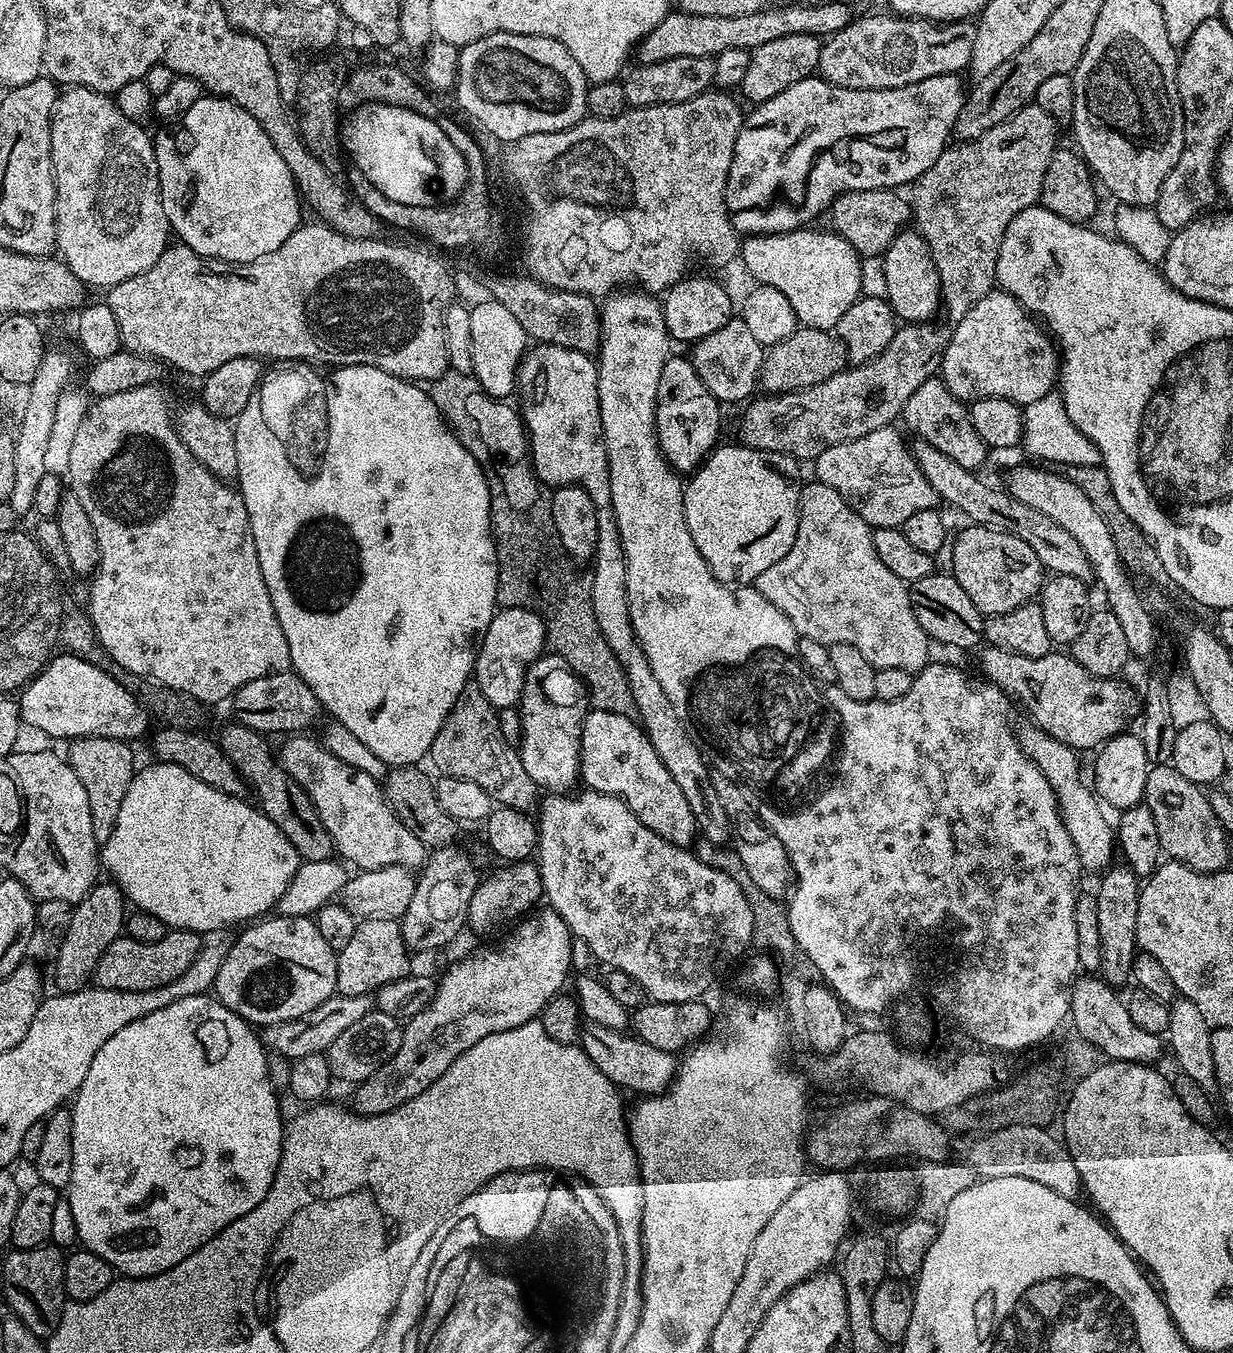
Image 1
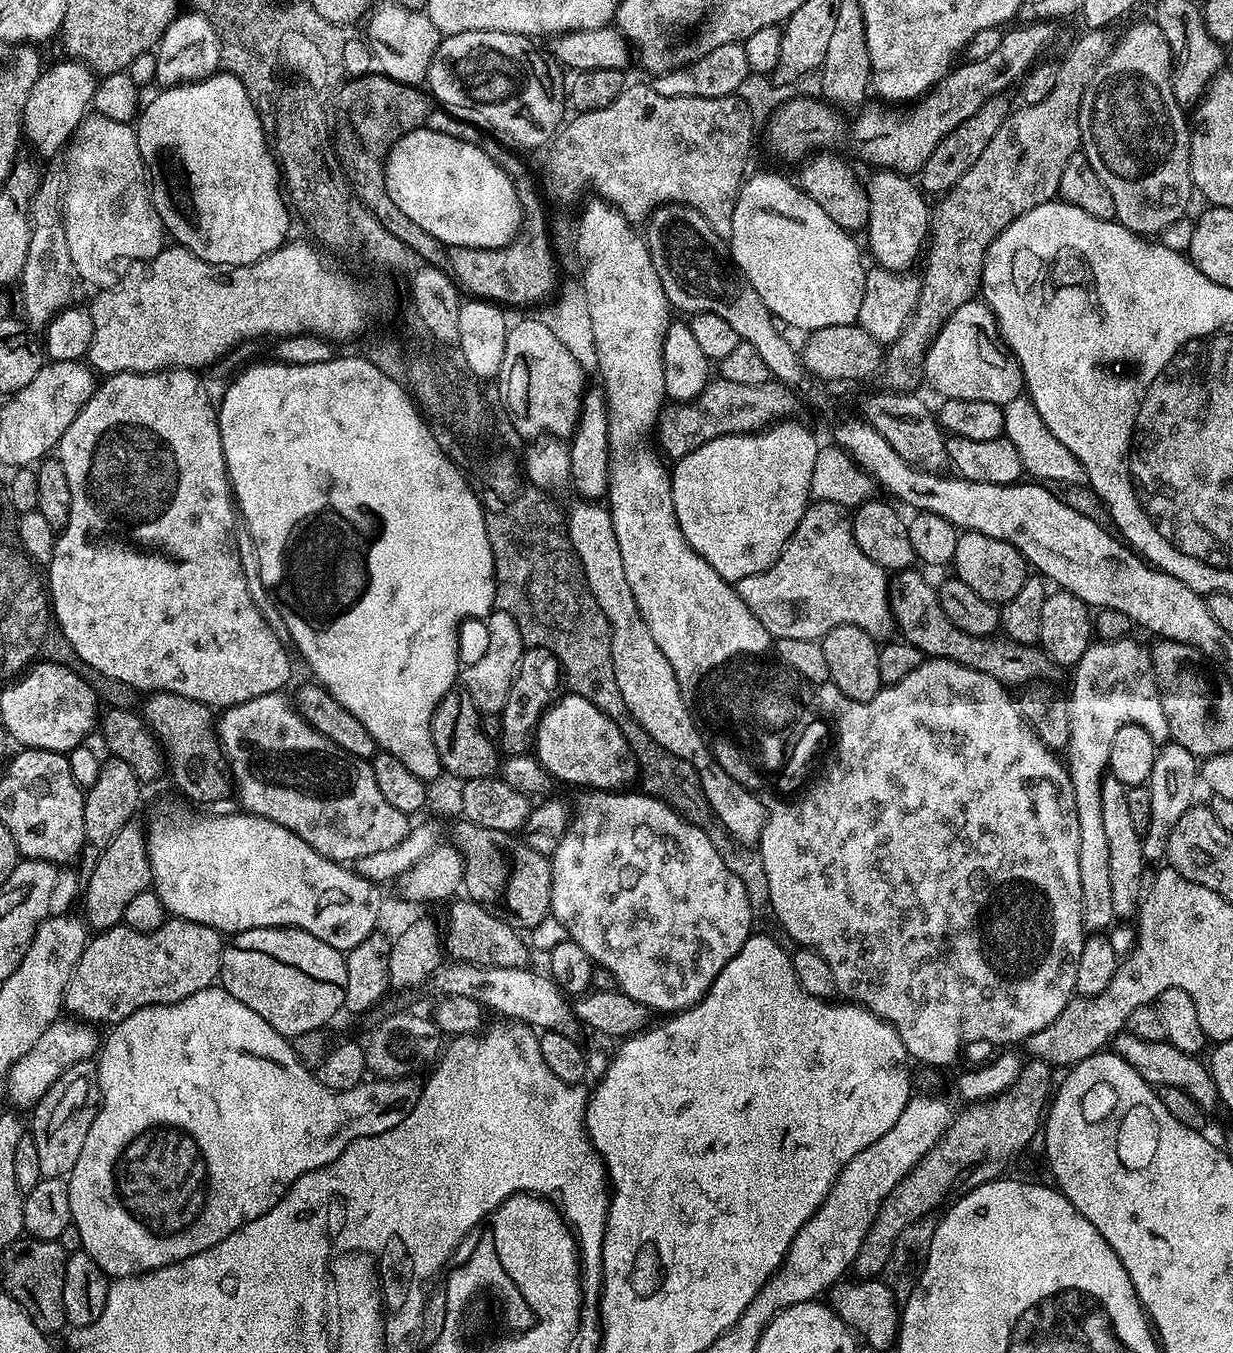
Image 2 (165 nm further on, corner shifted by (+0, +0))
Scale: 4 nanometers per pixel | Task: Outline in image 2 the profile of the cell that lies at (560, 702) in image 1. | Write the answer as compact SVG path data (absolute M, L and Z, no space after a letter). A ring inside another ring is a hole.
M525 647L524 653L520 656L520 663L516 665L516 676L512 679L504 709L498 713L498 744L505 753L524 754L529 751L540 715L557 699L561 691L559 688L562 688L562 673L560 663L554 658L554 654L550 654L550 650L545 648Z

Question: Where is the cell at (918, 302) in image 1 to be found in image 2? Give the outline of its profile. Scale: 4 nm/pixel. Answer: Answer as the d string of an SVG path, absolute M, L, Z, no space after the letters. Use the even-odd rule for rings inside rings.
M891 170L873 171L873 176L866 180L868 189L868 201L870 202L870 214L868 215L868 226L866 235L868 235L868 248L872 251L872 256L879 267L890 270L891 272L907 273L908 268L916 259L921 259L922 253L926 248L926 241L930 236L930 208L925 193L918 187L917 181L911 175L903 172L894 172Z

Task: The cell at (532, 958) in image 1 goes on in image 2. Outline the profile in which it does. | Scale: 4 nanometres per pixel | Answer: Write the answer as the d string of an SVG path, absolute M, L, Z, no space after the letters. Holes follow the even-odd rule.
M219 986L198 990L198 994L190 994L190 998L177 1004L146 1006L127 1016L109 1032L112 1033L103 1037L98 1052L100 1082L96 1117L90 1126L90 1134L86 1134L82 1154L78 1154L74 1170L66 1177L71 1225L77 1227L81 1234L83 1251L88 1252L94 1262L98 1262L100 1269L109 1278L153 1272L156 1268L182 1262L202 1250L210 1250L210 1246L222 1242L222 1238L234 1234L234 1230L246 1222L266 1214L266 1210L273 1208L288 1193L295 1180L302 1178L302 1174L334 1162L334 1158L338 1158L338 1154L342 1154L350 1142L394 1130L394 1126L398 1126L398 1122L402 1122L402 1118L414 1110L422 1091L421 1085L415 1084L415 1079L412 1078L368 1078L345 1092L330 1090L313 1069L307 1068L297 1058L289 1037L274 1030L266 1018L254 1014L250 1006L242 1006L238 998Z

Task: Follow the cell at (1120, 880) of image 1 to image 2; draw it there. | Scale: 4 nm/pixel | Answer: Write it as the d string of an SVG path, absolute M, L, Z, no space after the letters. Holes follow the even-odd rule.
M1111 774L1105 775L1102 782L1102 827L1106 833L1110 853L1110 894L1114 901L1114 914L1117 918L1135 917L1146 891L1142 829L1134 826L1134 817L1130 814L1128 789Z

